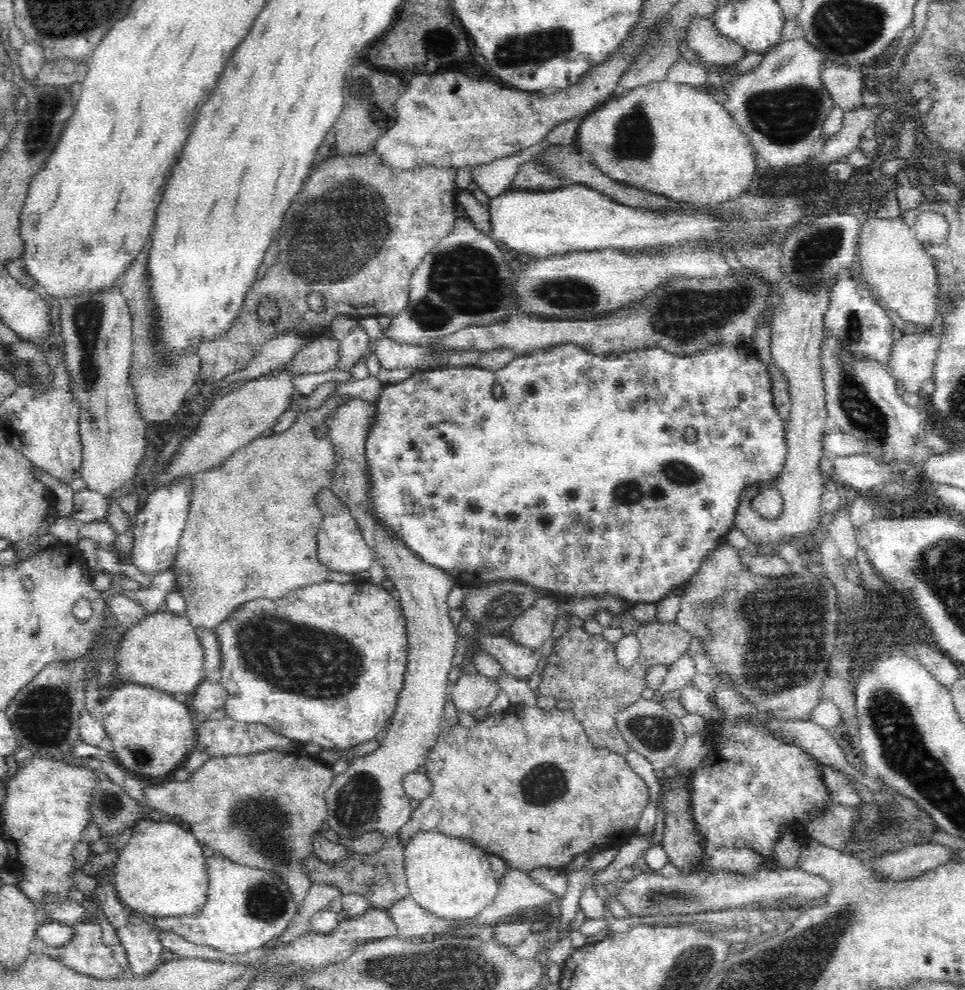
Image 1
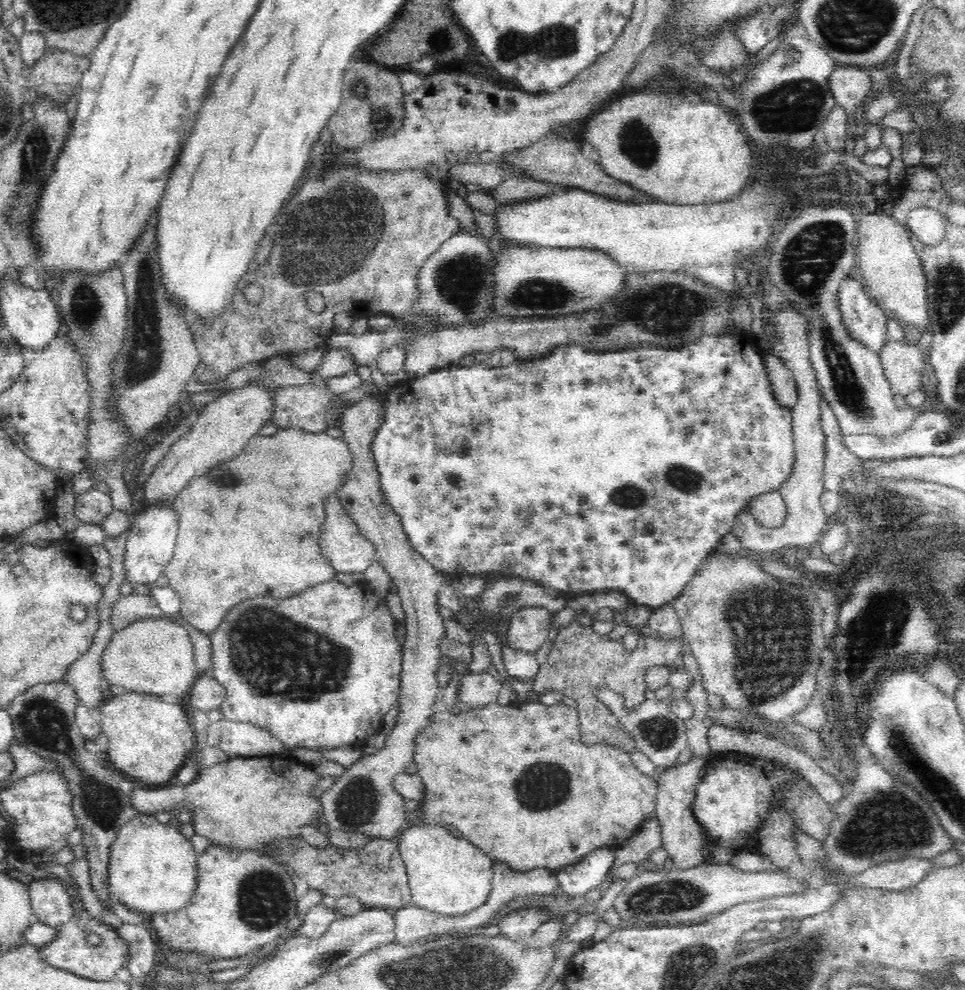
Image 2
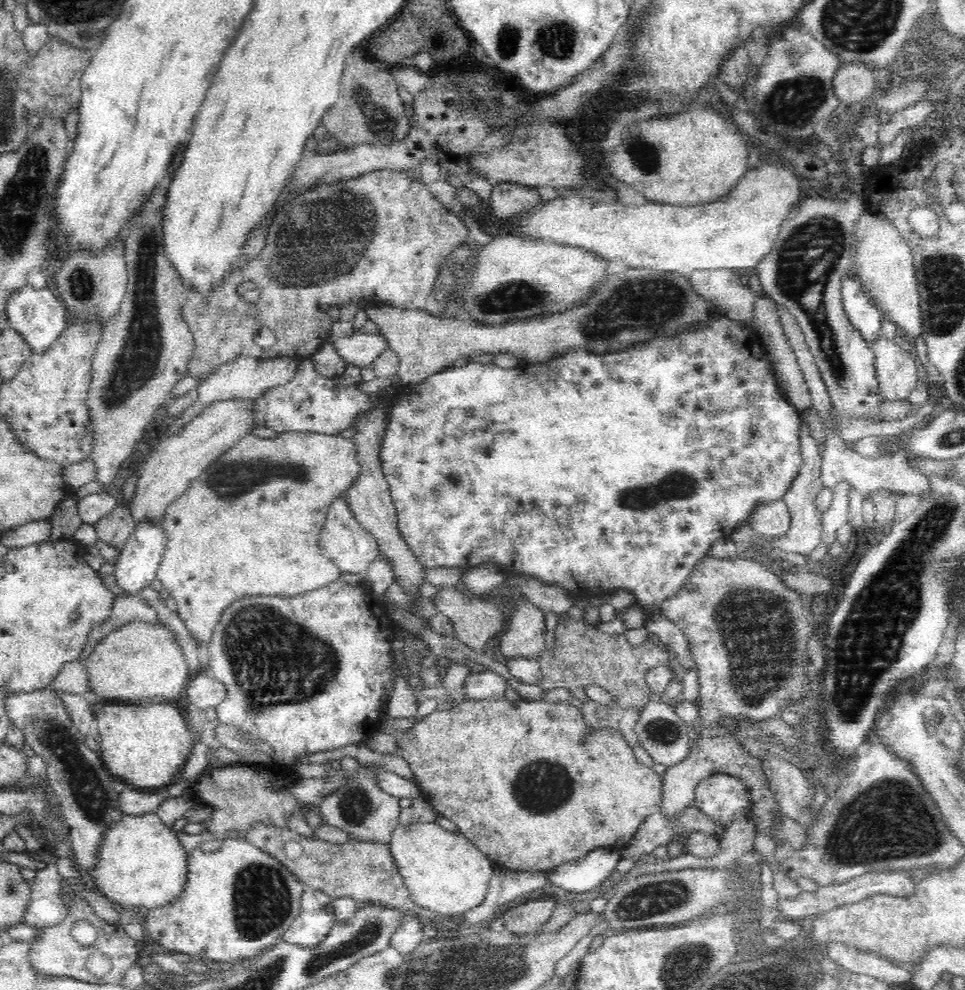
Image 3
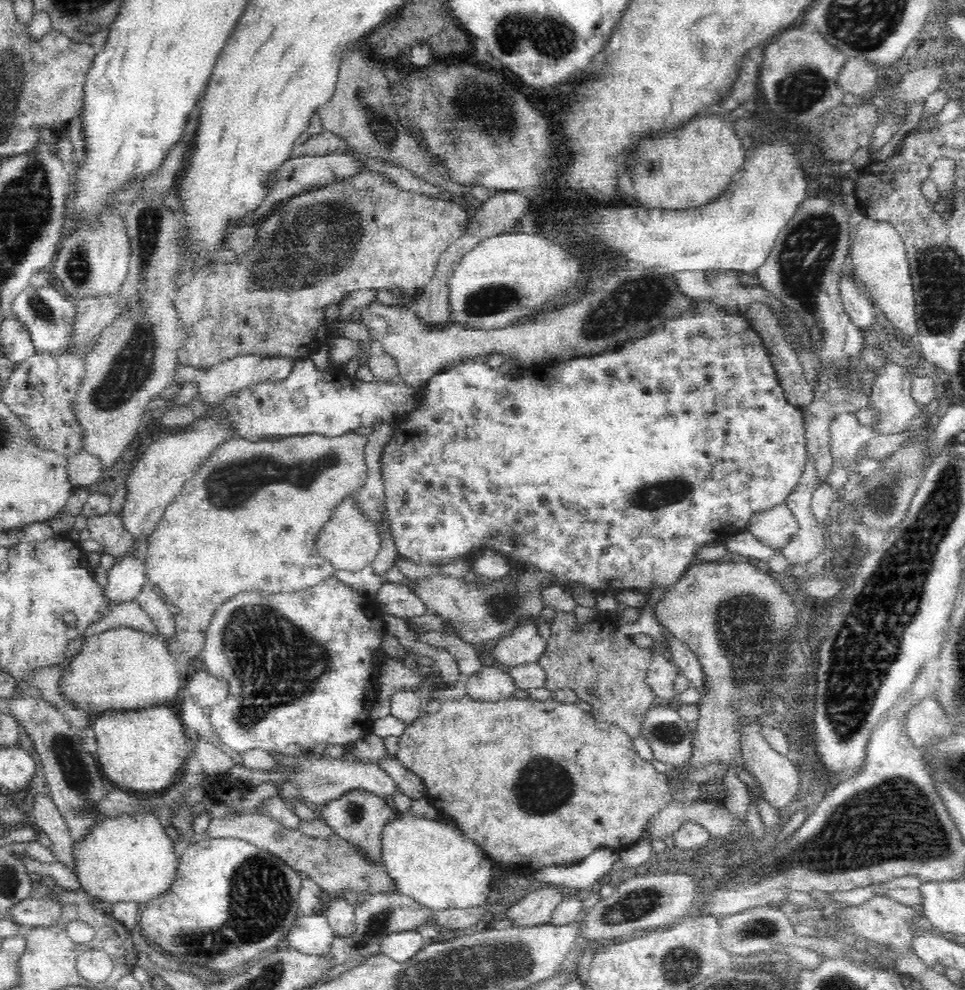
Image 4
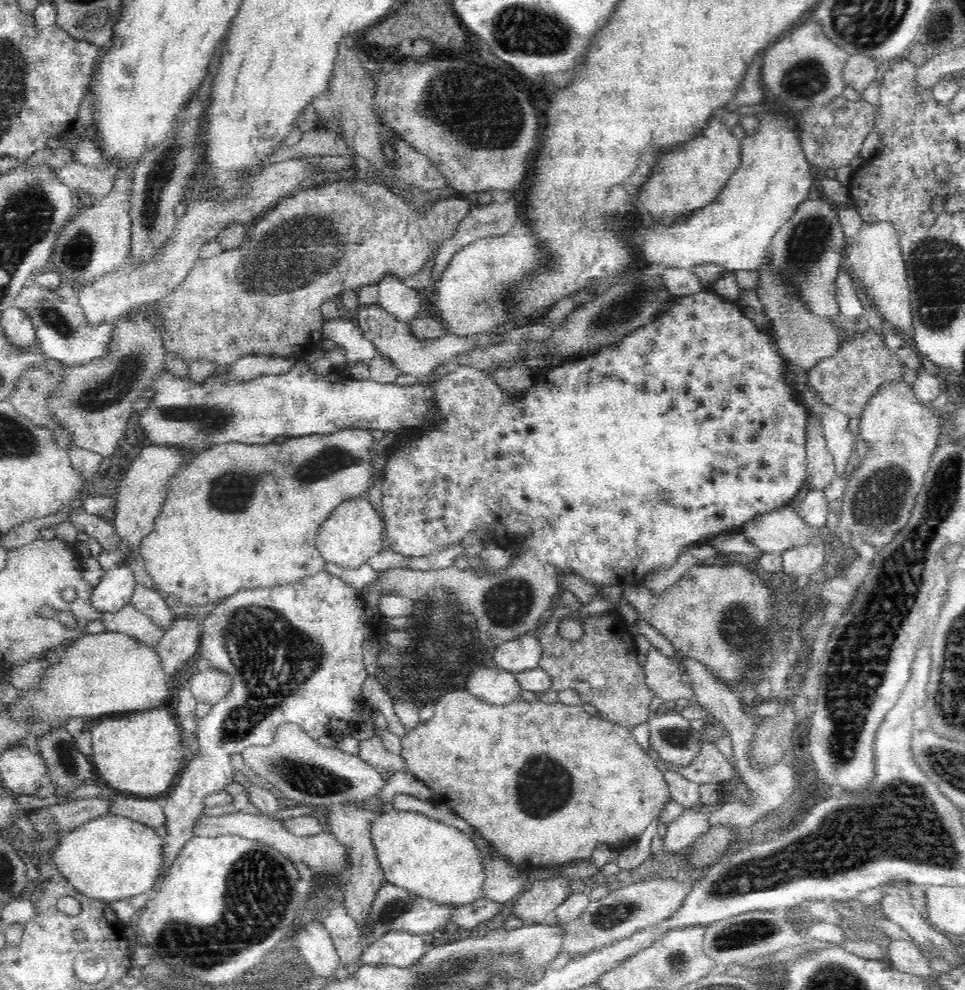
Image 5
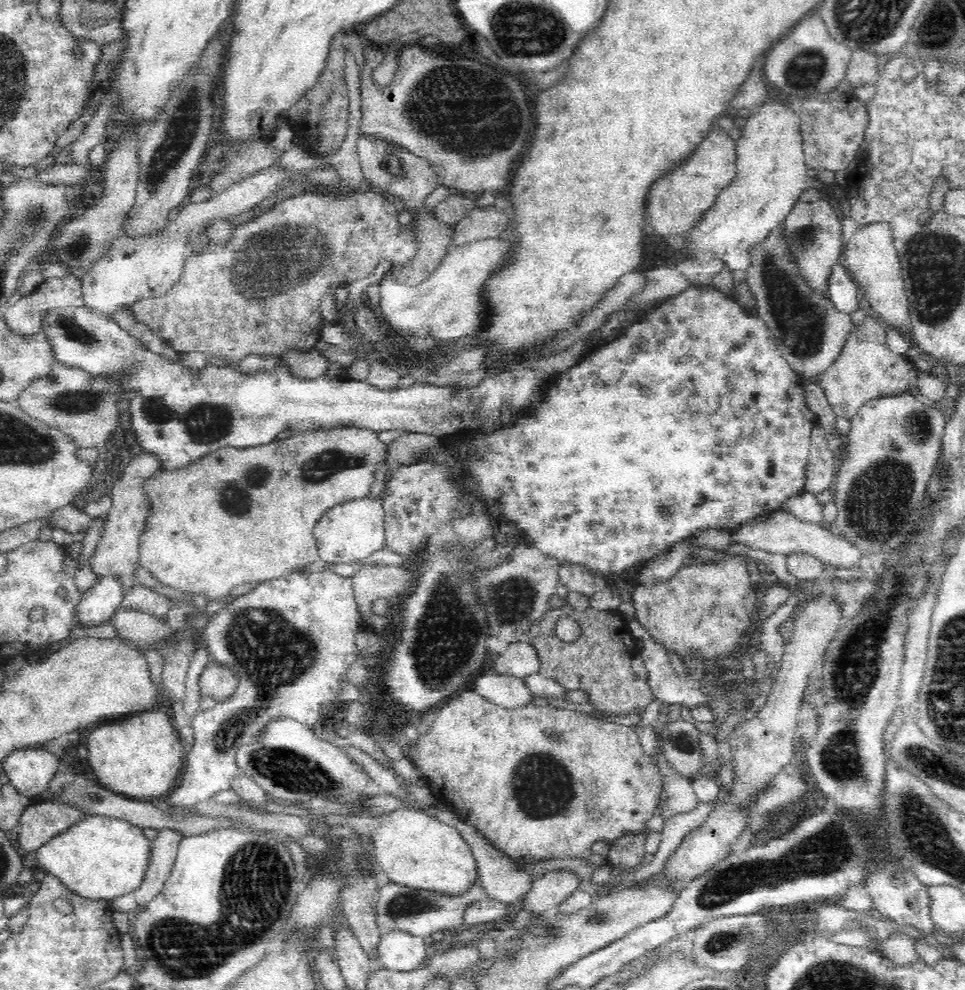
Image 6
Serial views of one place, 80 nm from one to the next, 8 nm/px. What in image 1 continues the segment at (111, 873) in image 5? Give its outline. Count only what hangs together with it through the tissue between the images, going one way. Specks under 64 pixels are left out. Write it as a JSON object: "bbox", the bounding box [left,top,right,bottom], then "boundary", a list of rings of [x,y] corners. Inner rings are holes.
{"bbox":[114,818,207,917],"boundary":[[[144,818],[132,828],[128,842],[118,852],[114,887],[120,902],[154,917],[175,917],[201,909],[207,889],[206,856],[192,831],[170,821]]]}

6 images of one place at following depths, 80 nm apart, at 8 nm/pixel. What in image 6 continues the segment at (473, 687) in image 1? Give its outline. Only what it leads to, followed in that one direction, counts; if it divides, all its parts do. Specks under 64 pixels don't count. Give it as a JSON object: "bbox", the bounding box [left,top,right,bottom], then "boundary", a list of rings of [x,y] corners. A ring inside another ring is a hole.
{"bbox":[473,669,535,709],"boundary":[[[494,669],[481,673],[474,682],[473,690],[506,709],[534,705],[535,694],[528,689],[526,681],[496,674]]]}

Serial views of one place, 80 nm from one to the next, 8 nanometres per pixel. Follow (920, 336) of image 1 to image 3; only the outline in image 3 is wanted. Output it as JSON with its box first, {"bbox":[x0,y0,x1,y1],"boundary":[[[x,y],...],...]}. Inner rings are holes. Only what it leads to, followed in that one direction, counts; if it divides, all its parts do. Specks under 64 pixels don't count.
{"bbox":[869,334,917,406],"boundary":[[[884,334],[869,342],[874,355],[877,396],[883,402],[904,402],[910,406],[910,394],[917,383],[917,366],[910,351],[900,348]]]}

